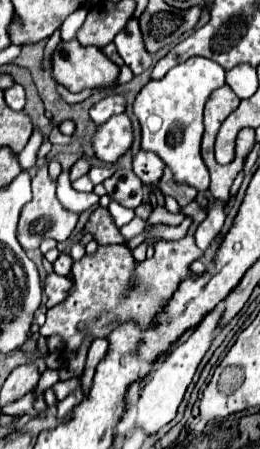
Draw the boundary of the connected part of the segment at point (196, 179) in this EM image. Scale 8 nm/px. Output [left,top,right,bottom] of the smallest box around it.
[133,58,225,190]

